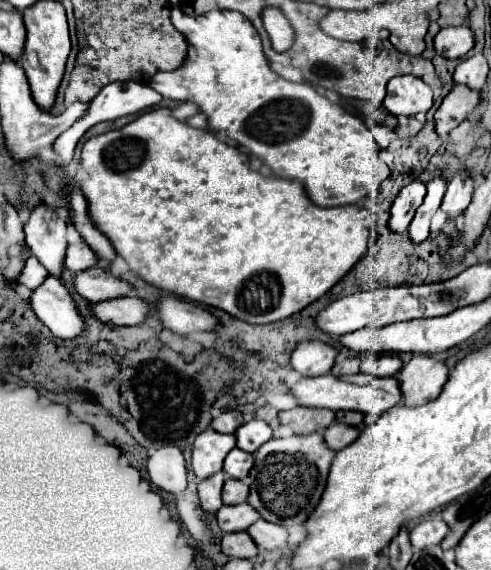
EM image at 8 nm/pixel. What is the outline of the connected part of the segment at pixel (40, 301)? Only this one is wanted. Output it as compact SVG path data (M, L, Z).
M48 276L36 290L32 290L28 304L54 336L74 338L82 332L82 316L58 278Z

